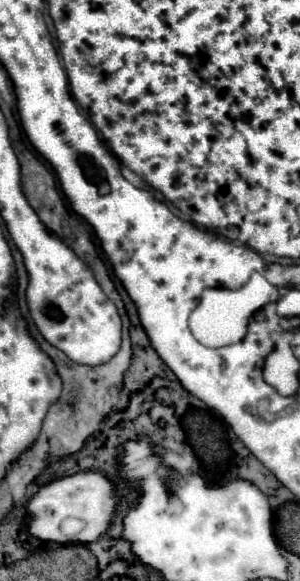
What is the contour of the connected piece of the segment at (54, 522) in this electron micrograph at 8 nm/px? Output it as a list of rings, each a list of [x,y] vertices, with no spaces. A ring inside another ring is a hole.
[[[79,472],[41,486],[27,502],[23,524],[31,536],[45,542],[89,544],[107,532],[117,500],[113,484],[101,472]]]

